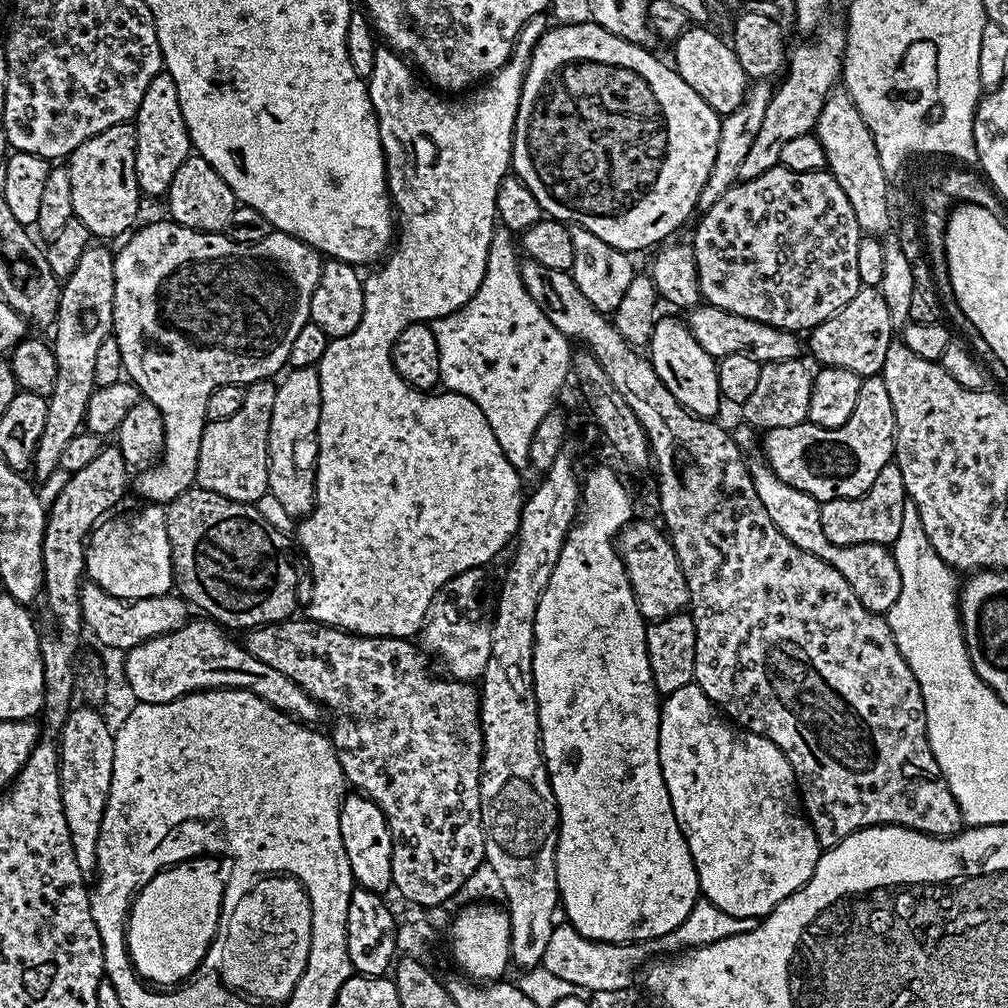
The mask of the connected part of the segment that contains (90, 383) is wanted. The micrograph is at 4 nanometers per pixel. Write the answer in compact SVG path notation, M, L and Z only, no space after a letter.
M89 246L78 258L78 266L63 281L60 289L57 316L54 323L56 340L51 341L52 352L58 362L58 374L54 374L54 386L46 399L46 426L33 452L31 471L36 471L37 481L50 478L60 468L62 450L66 450L70 438L84 428L84 414L90 394L96 387L94 361L102 338L112 331L112 306L114 304L114 256L104 248Z

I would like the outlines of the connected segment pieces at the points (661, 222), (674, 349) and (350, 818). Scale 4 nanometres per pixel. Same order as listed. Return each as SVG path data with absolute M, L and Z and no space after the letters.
M595 22L586 24L556 24L549 27L543 34L542 38L536 43L532 50L532 57L528 63L528 69L524 75L522 82L522 98L518 102L518 114L516 115L516 125L514 126L514 138L512 139L512 163L511 171L516 175L522 183L530 186L530 194L534 194L534 198L538 198L538 202L542 206L542 210L553 220L563 220L572 226L579 226L590 230L590 234L598 234L598 238L602 238L602 242L606 242L610 246L614 246L618 250L629 254L637 254L643 248L655 249L657 246L663 245L669 239L671 232L676 232L688 220L688 215L693 211L697 211L700 203L700 195L702 194L702 186L706 186L706 178L710 178L710 166L714 166L714 154L718 150L718 134L720 133L721 117L711 108L711 106L701 98L694 90L690 90L690 86L686 86L686 82L677 74L675 67L663 64L658 57L652 52L647 52L647 47L631 44L628 40L624 40L621 36L610 34L610 30L606 30L602 25Z
M668 316L657 319L652 338L646 345L647 355L652 361L658 378L678 398L680 405L694 416L705 418L719 417L722 397L718 386L717 361L702 346L698 344L698 338L688 328L683 319L675 320Z
M345 795L344 801L340 803L340 833L342 846L346 846L346 858L350 858L353 881L371 892L387 893L392 888L392 835L380 807L366 795Z

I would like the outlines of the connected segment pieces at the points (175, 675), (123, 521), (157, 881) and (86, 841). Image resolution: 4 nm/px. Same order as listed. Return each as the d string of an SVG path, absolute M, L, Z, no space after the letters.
M189 619L188 623L178 630L158 634L123 653L124 680L132 691L133 701L142 704L165 704L171 700L177 700L180 696L188 696L192 692L204 692L208 688L241 688L247 692L253 692L255 696L262 698L280 712L286 713L293 720L299 720L309 726L317 723L315 720L322 715L322 709L314 698L306 694L306 690L302 690L302 686L290 682L290 678L274 670L274 666L266 666L266 662L258 662L258 658L254 658L254 654L247 652L239 639L231 640L228 637L231 635L215 620L199 619Z
M151 502L140 507L144 508L128 512L125 516L109 515L101 519L92 529L84 549L87 579L119 600L166 596L174 588L166 511L161 505Z
M204 860L204 864L188 864L188 868L177 866L175 873L168 868L160 871L133 900L132 913L129 914L130 947L131 952L136 952L140 972L148 972L148 976L156 980L176 980L176 977L184 976L184 972L200 960L200 952L204 952L204 944L208 944L208 936L212 936L212 924L216 924L216 904L219 902L220 868L216 868L216 864Z
M92 706L73 707L68 713L66 722L60 731L59 746L60 746L60 793L62 794L62 810L66 814L66 830L70 830L70 842L74 846L74 858L78 862L78 870L82 870L85 878L91 877L96 872L96 855L98 854L98 834L102 830L102 814L106 814L106 802L110 798L110 782L114 774L114 735L113 725L108 725L102 717L99 716L97 709Z

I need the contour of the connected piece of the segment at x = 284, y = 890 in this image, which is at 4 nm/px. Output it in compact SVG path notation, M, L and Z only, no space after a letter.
M283 874L265 875L259 882L256 892L238 906L234 905L234 918L230 923L230 934L226 937L226 947L220 963L220 977L225 988L238 990L239 995L253 1001L265 1000L268 1004L279 1005L298 986L304 967L308 961L310 938L312 937L312 907L306 890L294 876Z

